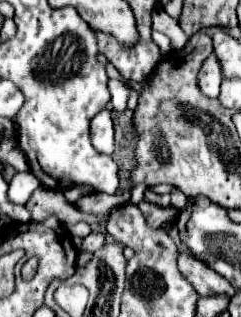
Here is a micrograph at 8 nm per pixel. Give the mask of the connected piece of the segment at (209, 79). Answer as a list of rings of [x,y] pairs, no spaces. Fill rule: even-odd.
[[[211,53],[201,71],[199,71],[199,87],[201,91],[207,95],[207,97],[219,97],[219,91],[221,91],[221,81],[223,81],[223,75],[221,75],[221,65],[217,63],[217,57]]]

